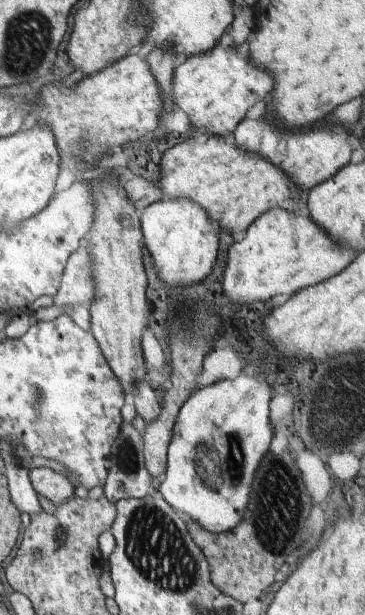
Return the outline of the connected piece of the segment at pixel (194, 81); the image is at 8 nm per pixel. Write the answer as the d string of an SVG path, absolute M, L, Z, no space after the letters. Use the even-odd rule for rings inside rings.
M217 44L212 50L190 56L186 62L180 64L174 70L172 78L172 93L175 108L182 110L190 119L190 125L194 128L206 128L210 135L228 136L229 132L236 129L236 126L246 117L246 113L257 102L264 101L266 94L274 90L274 76L268 68L256 66L252 62L245 46L222 46Z

